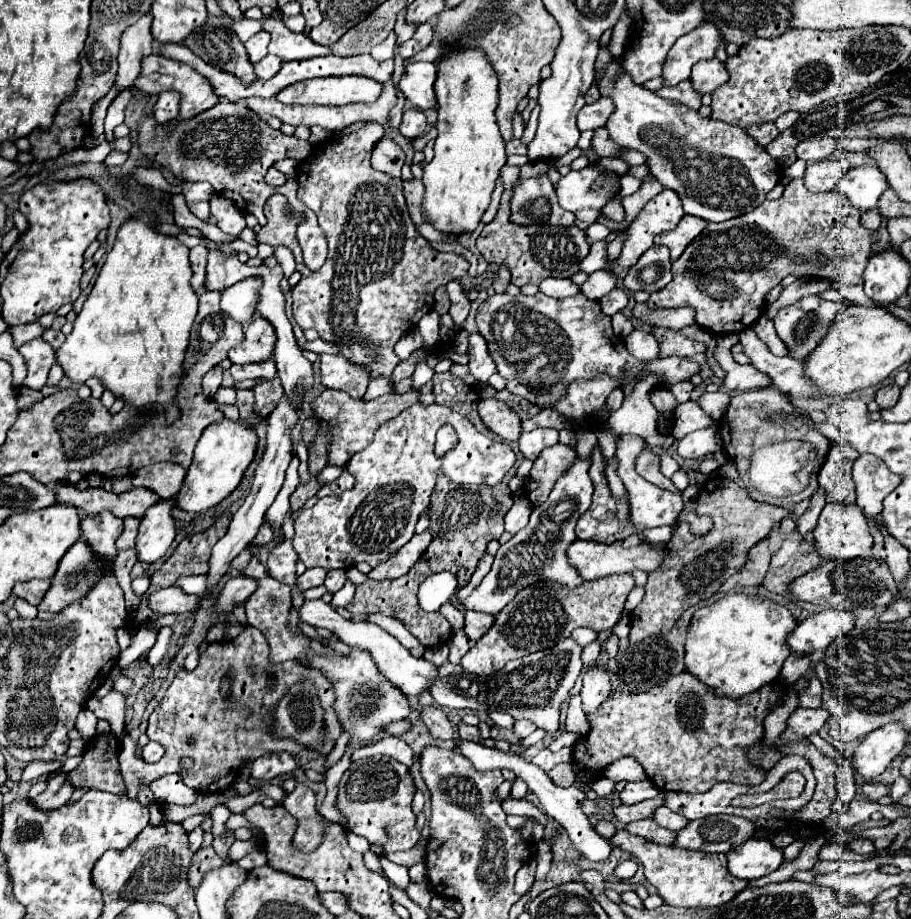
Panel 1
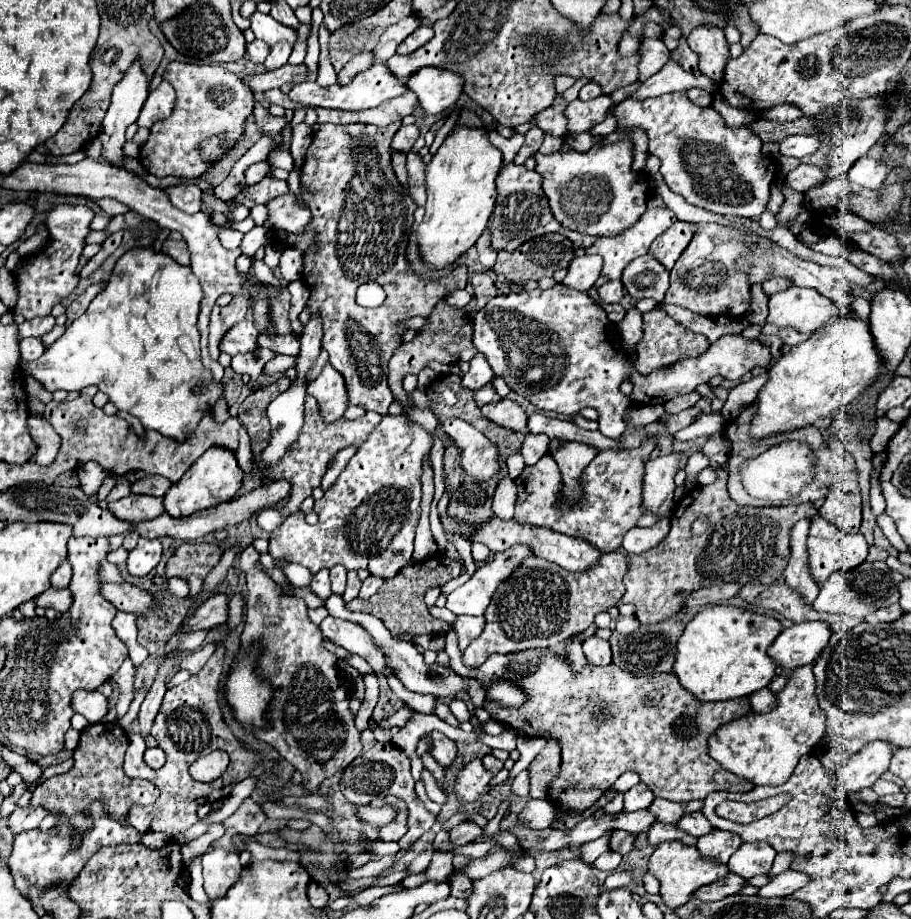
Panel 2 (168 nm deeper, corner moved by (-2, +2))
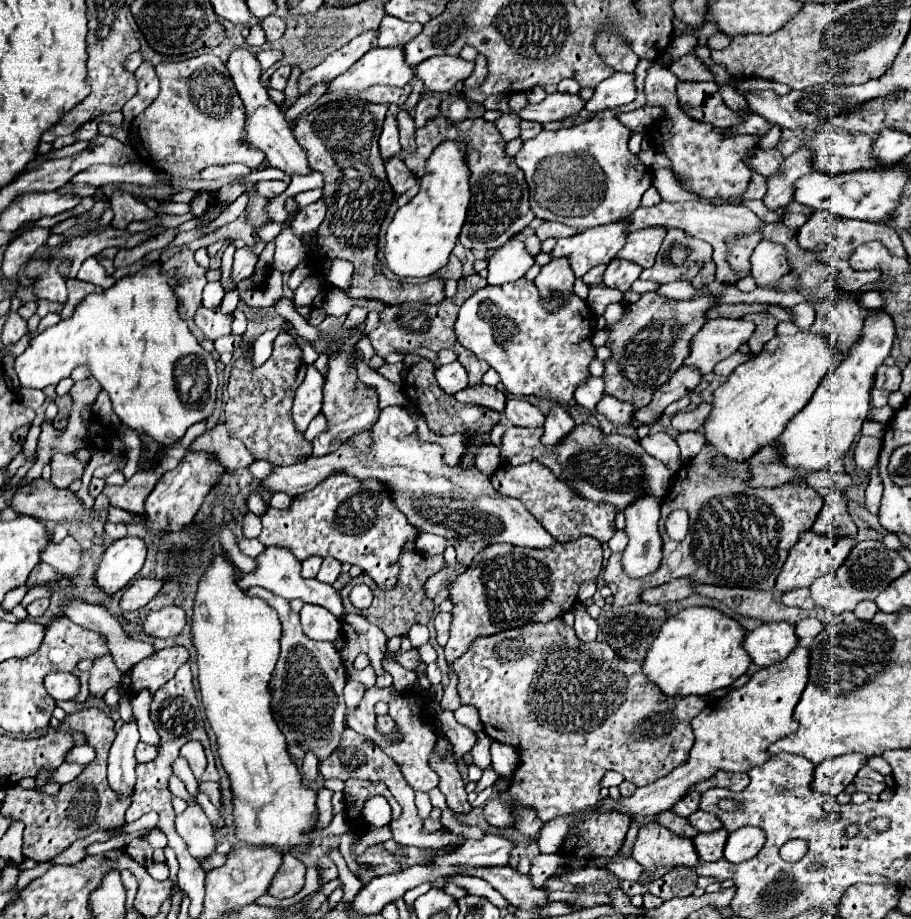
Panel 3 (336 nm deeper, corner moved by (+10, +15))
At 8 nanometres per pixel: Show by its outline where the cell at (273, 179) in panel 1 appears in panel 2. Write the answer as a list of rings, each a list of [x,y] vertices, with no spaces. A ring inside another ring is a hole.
[[[266,175],[260,183],[256,185],[250,185],[246,187],[244,191],[240,191],[234,201],[236,203],[242,203],[246,205],[248,209],[252,209],[254,205],[260,205],[260,203],[266,203],[278,195],[284,195],[288,191],[288,183],[282,181],[282,179],[276,179],[272,175]]]

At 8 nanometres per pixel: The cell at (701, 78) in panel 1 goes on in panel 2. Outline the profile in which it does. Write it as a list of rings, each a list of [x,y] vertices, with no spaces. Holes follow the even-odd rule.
[[[708,25],[696,27],[688,35],[688,45],[700,57],[698,69],[706,77],[714,81],[722,81],[724,67],[730,61],[730,51],[728,51],[728,41],[724,37],[724,31]]]

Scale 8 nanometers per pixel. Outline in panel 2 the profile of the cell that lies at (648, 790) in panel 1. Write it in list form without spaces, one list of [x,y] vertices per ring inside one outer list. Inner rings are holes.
[[[638,783],[624,793],[624,811],[646,809],[652,803],[652,799],[654,799],[654,793],[650,793],[650,787]]]

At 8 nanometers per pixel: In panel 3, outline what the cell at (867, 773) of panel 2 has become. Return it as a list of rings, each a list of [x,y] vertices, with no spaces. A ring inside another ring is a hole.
[[[856,752],[824,760],[822,764],[818,764],[814,768],[814,780],[812,780],[810,788],[836,798],[854,780],[856,772],[864,766],[864,760],[866,758]]]

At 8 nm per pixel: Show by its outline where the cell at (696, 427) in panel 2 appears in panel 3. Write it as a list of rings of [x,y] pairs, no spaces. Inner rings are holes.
[[[666,432],[650,434],[650,436],[642,438],[640,444],[642,444],[642,448],[644,448],[650,456],[662,460],[662,462],[672,470],[672,472],[676,472],[676,470],[680,468],[678,444],[676,444],[676,440],[674,440],[672,436],[668,436]]]

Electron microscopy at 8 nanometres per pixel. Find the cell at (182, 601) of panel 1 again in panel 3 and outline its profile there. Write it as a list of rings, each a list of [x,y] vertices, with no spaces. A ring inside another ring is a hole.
[[[66,536],[58,544],[50,538],[50,544],[42,550],[42,562],[54,566],[64,576],[74,576],[80,568],[80,546],[72,536]]]

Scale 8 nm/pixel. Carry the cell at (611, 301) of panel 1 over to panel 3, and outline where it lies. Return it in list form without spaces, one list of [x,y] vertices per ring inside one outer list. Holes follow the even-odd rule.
[[[594,266],[594,268],[590,268],[590,270],[582,276],[582,280],[584,280],[588,286],[600,284],[600,282],[602,282],[602,274],[604,274],[604,270],[606,270],[606,266]]]

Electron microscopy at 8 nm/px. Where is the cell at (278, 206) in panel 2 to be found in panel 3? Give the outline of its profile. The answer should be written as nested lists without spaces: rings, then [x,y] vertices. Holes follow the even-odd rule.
[[[286,228],[274,240],[274,268],[282,272],[282,268],[296,268],[304,258],[306,258],[306,250],[300,238],[296,238],[292,234],[292,228]]]

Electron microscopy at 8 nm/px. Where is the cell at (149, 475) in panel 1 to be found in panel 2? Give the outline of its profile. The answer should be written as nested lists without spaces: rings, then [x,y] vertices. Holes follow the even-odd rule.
[[[146,475],[144,479],[140,479],[140,481],[136,481],[136,483],[132,485],[132,493],[164,497],[170,487],[172,487],[172,481],[166,481],[166,479],[158,477],[158,475]]]

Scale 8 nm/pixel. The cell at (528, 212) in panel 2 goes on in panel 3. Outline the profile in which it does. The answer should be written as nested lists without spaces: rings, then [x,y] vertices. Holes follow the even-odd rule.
[[[444,114],[428,120],[426,126],[416,130],[416,152],[408,154],[402,152],[400,158],[408,164],[410,172],[416,178],[426,176],[426,160],[434,152],[434,148],[446,140],[458,140],[466,144],[466,164],[470,168],[470,204],[466,224],[460,232],[460,242],[468,250],[492,250],[506,244],[512,236],[524,230],[532,220],[534,214],[528,206],[528,186],[524,180],[522,170],[516,166],[514,158],[508,158],[504,152],[506,142],[502,140],[500,132],[492,122],[484,118],[466,118],[462,122],[448,122]]]

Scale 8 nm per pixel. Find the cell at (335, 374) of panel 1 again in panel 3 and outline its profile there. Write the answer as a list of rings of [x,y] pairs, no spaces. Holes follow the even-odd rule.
[[[308,366],[306,378],[296,390],[296,398],[292,406],[292,418],[294,418],[294,426],[298,428],[298,432],[304,432],[308,424],[314,420],[314,416],[320,414],[322,386],[324,386],[322,374],[314,366]]]

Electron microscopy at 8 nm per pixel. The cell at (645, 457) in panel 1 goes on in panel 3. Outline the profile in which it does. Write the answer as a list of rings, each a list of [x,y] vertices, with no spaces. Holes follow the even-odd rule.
[[[510,398],[504,408],[504,416],[512,426],[542,426],[544,414],[526,400]]]

